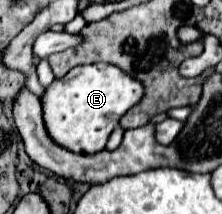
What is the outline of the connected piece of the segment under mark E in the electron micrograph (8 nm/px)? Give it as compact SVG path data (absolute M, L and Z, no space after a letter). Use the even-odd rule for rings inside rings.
M91 63L73 67L65 77L55 79L45 89L43 119L45 127L61 147L67 147L73 153L99 153L105 149L105 143L119 125L121 117L135 107L145 95L141 81L133 79L125 71L109 63Z

